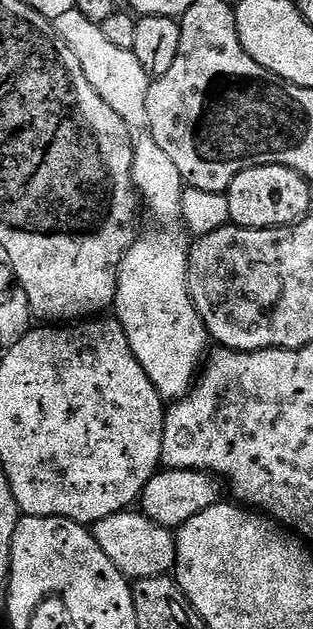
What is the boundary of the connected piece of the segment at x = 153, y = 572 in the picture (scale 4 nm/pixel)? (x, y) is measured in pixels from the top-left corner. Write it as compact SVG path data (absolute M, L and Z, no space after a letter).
M126 511L107 515L92 525L95 543L103 547L103 555L119 567L127 578L142 581L148 577L163 577L174 572L177 563L177 538L174 530L164 529L140 511Z

